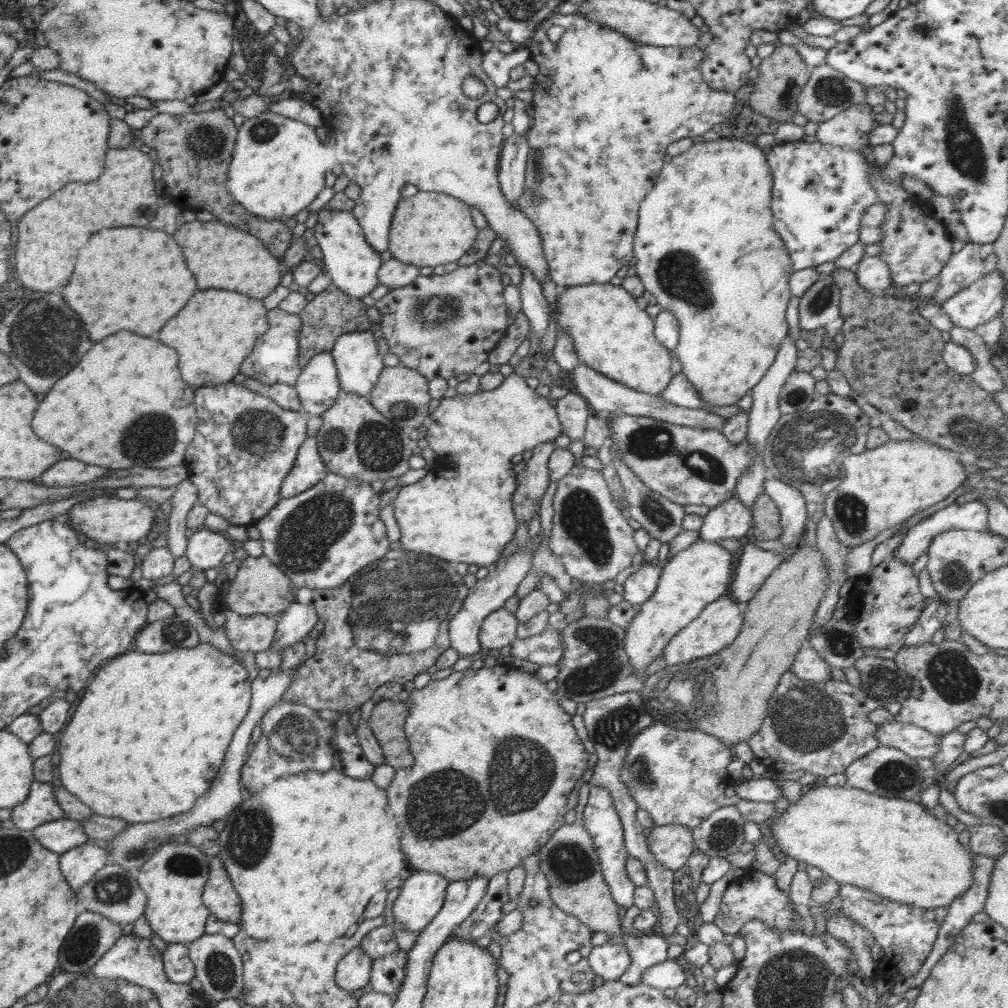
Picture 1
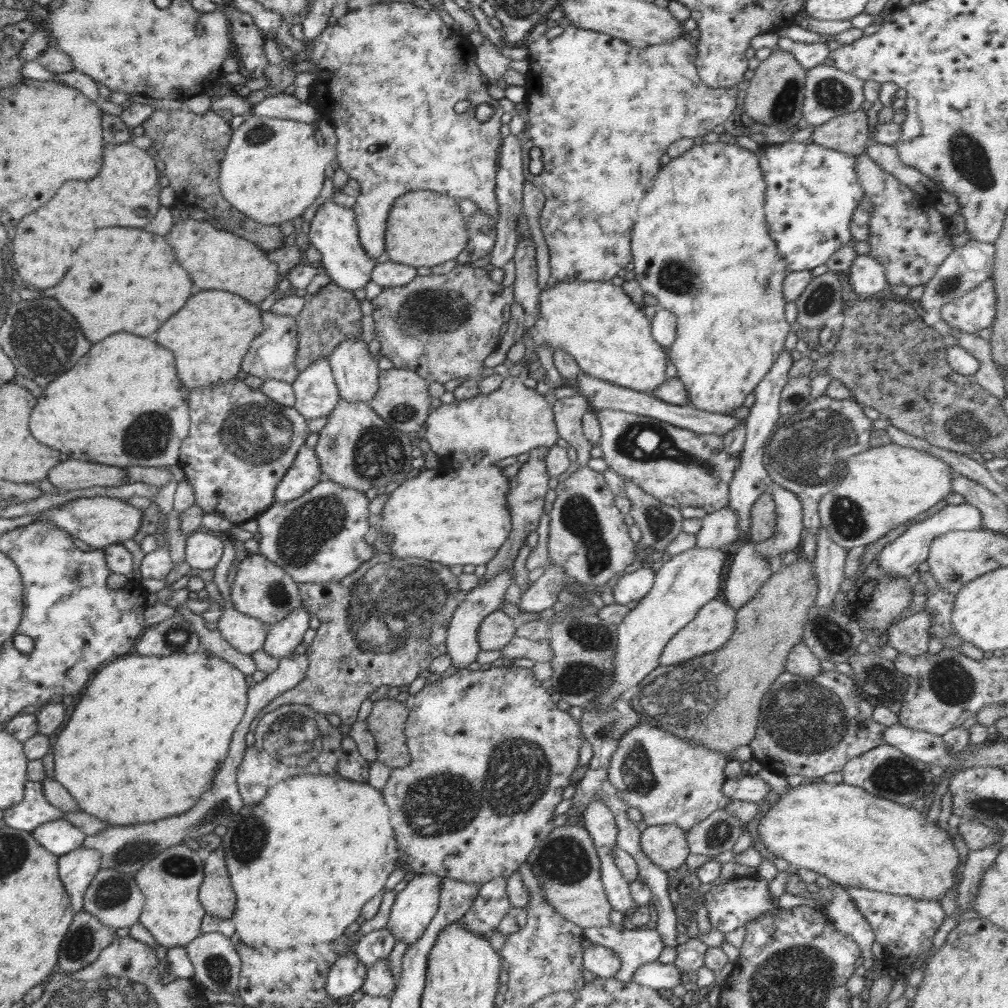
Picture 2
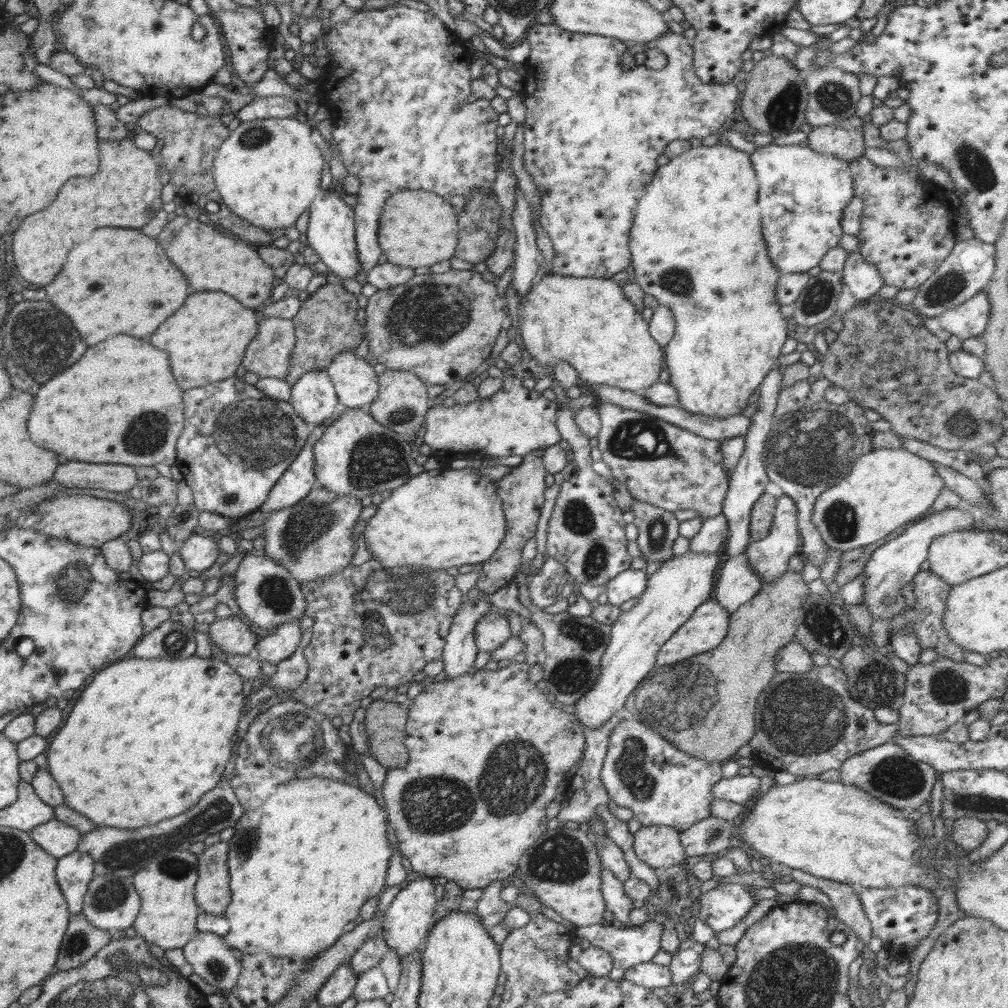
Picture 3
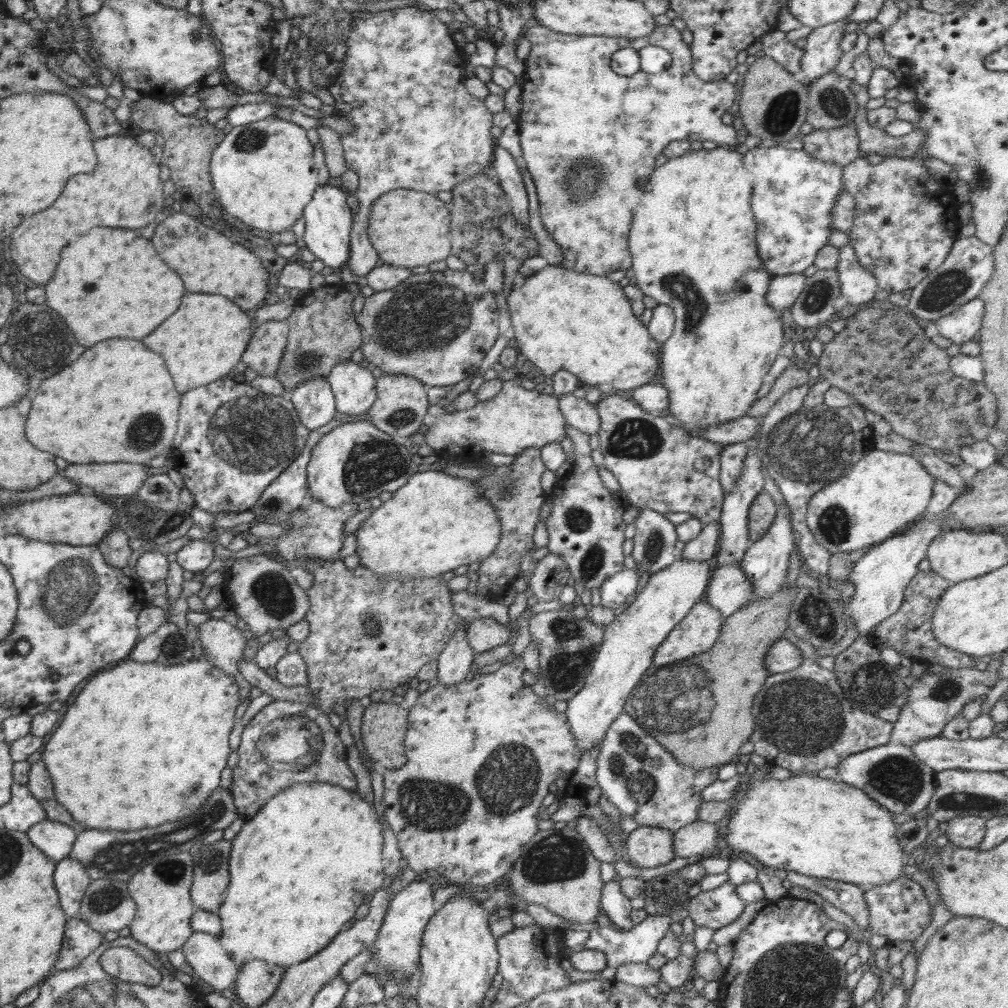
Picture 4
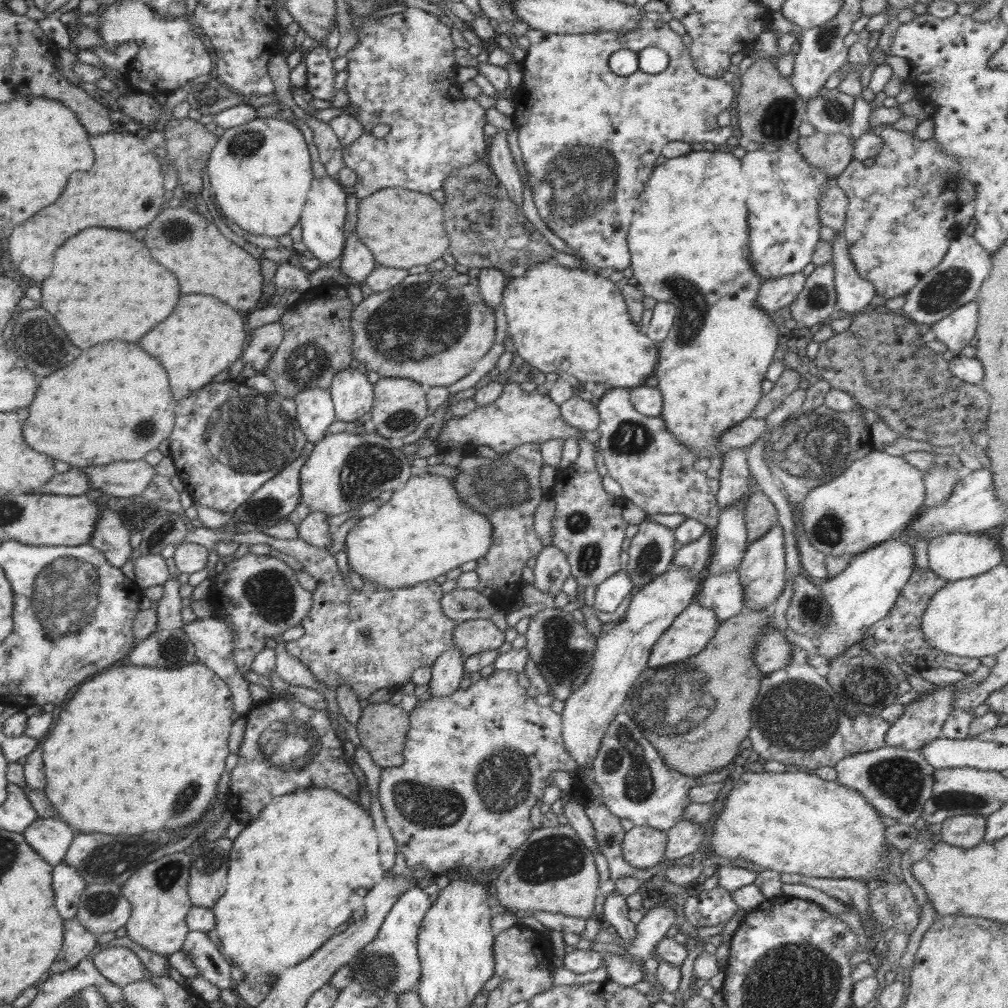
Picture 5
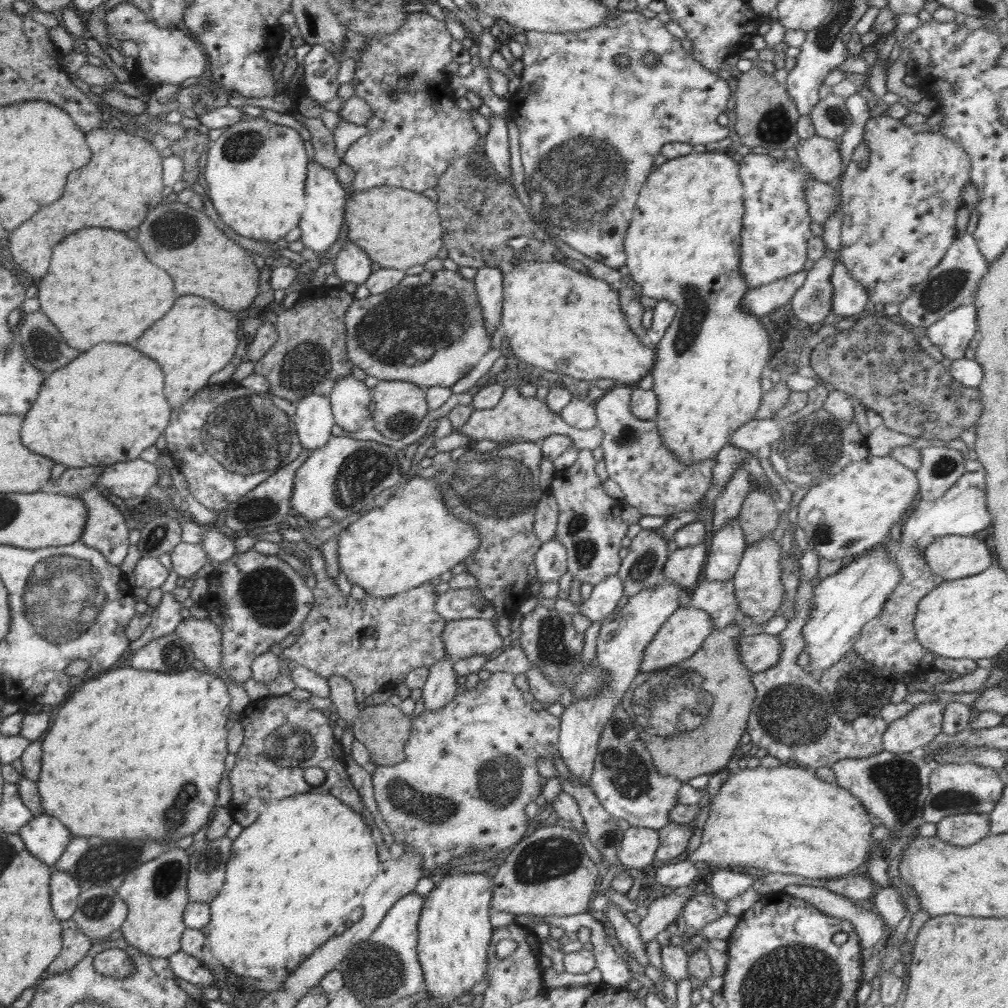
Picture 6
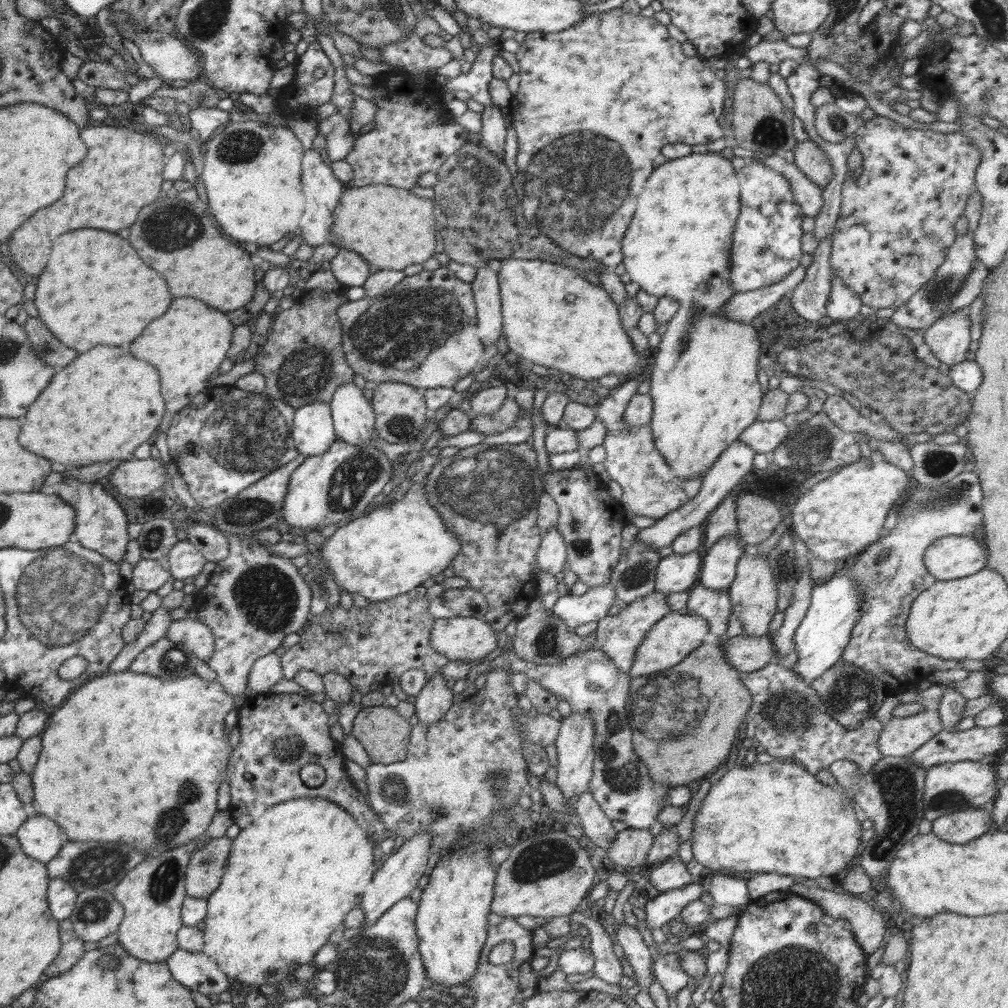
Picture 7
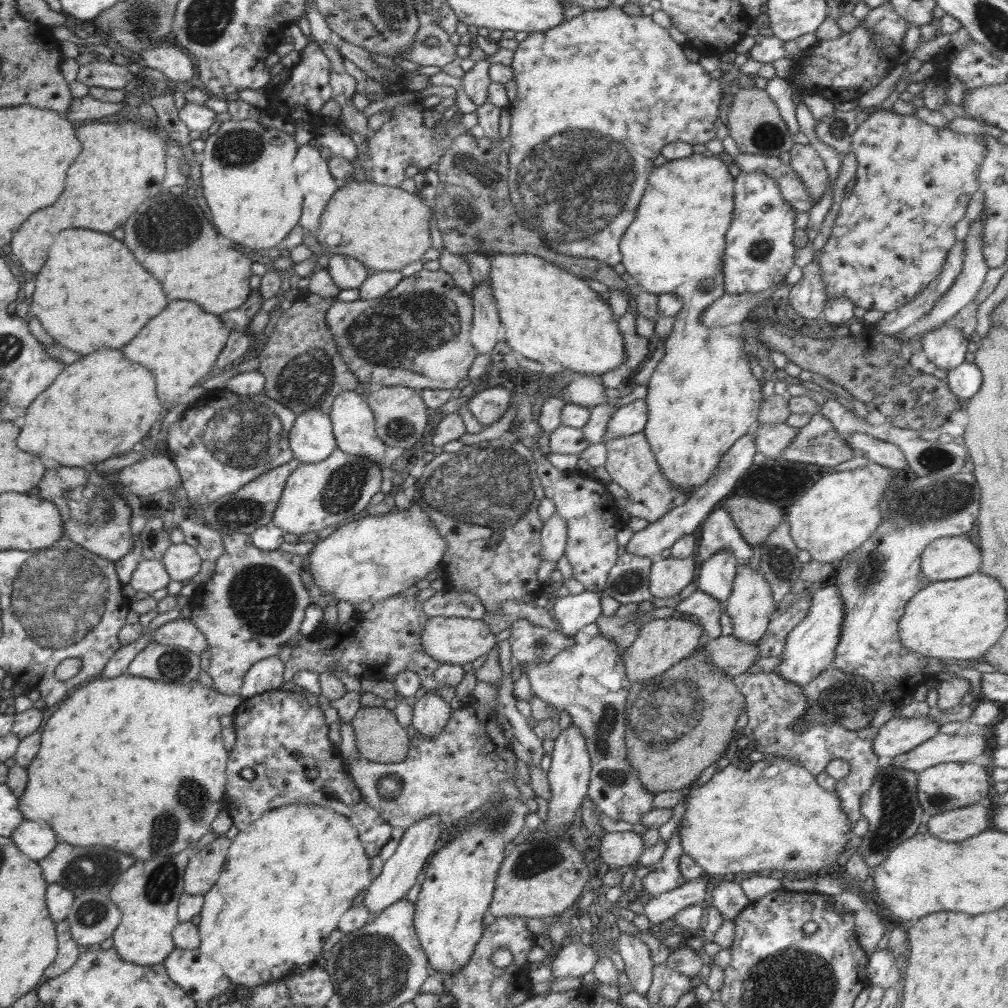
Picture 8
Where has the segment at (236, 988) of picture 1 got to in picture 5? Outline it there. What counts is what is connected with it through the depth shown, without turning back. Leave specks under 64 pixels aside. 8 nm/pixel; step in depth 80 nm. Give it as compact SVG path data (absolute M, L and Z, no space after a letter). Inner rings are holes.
M195 930L190 931L185 938L182 951L198 967L199 973L208 982L219 988L231 988L233 984L230 977L232 964L224 958L216 944L210 940L207 933Z

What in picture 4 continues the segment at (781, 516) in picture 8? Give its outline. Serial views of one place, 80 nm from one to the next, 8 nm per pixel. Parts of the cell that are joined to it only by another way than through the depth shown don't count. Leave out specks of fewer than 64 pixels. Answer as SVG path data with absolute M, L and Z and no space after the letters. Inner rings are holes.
M758 493L749 508L747 525L750 542L760 540L766 534L777 515L777 507L774 499L768 493Z

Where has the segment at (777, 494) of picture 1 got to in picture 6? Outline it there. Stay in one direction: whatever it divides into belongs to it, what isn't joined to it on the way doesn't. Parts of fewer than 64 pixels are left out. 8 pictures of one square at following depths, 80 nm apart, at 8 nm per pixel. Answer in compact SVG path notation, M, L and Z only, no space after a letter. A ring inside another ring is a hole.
M772 533L764 539L748 545L732 579L739 612L748 616L754 623L763 623L771 619L781 605L784 596L784 587L780 580L781 550L781 546L773 541Z

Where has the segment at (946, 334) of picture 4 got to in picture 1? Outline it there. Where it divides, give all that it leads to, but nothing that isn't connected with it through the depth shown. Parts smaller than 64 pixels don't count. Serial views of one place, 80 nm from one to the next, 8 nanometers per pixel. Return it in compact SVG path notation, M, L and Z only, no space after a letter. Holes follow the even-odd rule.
M1000 271L960 289L940 306L955 326L976 331L981 324L999 318L1004 308L1005 281Z

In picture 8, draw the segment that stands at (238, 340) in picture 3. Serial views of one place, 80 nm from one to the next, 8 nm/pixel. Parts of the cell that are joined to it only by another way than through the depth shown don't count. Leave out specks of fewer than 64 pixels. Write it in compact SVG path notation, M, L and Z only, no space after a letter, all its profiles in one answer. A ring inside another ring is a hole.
M174 300L162 314L142 328L140 334L122 348L122 352L128 360L152 370L160 400L183 408L193 404L207 391L202 383L211 376L214 362L230 334L220 315L202 310L194 301Z

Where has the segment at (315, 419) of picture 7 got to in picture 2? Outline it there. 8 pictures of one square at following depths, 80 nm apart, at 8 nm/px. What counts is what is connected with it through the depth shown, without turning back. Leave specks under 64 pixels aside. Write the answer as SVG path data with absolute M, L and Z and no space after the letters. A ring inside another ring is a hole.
M317 358L308 368L302 370L291 382L294 394L294 408L307 421L315 418L327 418L339 401L339 388L336 386L334 375L328 358Z

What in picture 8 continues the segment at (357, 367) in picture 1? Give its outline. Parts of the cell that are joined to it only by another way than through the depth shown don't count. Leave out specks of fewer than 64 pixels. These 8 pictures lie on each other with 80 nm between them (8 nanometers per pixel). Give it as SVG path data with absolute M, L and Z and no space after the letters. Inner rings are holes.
M354 390L341 392L334 399L329 417L333 424L333 433L337 442L337 448L343 450L346 454L365 456L372 462L377 462L385 468L385 443L377 437L375 431L375 416L365 399L365 396L359 395Z

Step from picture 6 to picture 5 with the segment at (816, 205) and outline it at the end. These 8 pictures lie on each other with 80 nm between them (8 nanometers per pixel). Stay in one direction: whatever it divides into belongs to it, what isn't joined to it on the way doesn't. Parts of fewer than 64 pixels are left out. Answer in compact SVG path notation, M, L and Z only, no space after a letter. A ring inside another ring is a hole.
M836 184L826 187L826 192L820 200L818 217L823 226L842 232L846 226L846 212L848 212L848 196Z

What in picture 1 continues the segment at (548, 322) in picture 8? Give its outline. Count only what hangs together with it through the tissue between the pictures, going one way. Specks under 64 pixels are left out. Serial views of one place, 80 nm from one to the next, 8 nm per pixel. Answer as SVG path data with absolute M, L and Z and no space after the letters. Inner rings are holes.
M606 283L567 286L557 298L555 317L558 334L568 333L572 337L579 360L610 380L634 390L660 395L674 376L670 370L673 352L658 343L654 335L654 321L646 313L644 305L620 285Z

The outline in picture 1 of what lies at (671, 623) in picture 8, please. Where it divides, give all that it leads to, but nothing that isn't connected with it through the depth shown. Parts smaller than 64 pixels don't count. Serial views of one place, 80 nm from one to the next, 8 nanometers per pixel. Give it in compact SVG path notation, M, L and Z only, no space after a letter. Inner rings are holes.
M727 593L717 598L714 602L707 604L700 616L695 618L688 626L680 629L678 634L675 634L666 645L662 654L666 664L674 666L692 662L697 658L716 654L724 647L730 646L734 642L736 635L741 631L744 616L742 612L738 603Z

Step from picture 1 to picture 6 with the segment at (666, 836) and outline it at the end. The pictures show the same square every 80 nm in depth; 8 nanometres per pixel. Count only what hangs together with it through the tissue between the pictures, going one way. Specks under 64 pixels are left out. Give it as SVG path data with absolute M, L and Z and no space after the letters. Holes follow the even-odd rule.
M629 827L624 831L617 857L626 868L634 873L655 866L655 852L660 844L657 830Z

